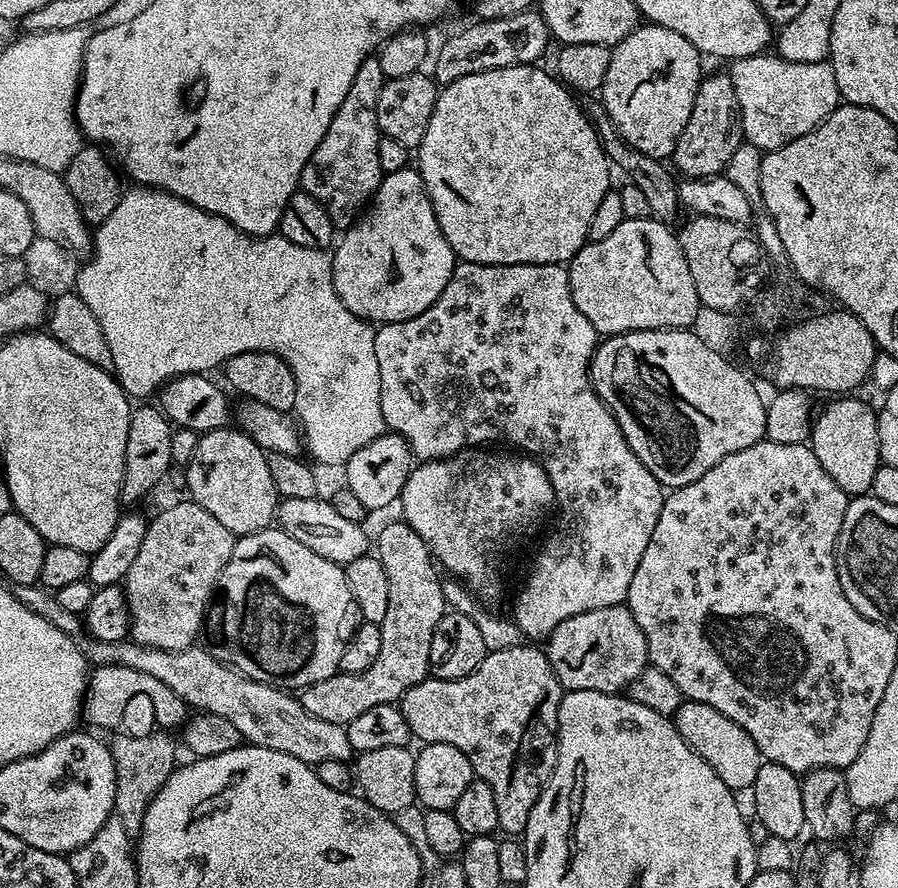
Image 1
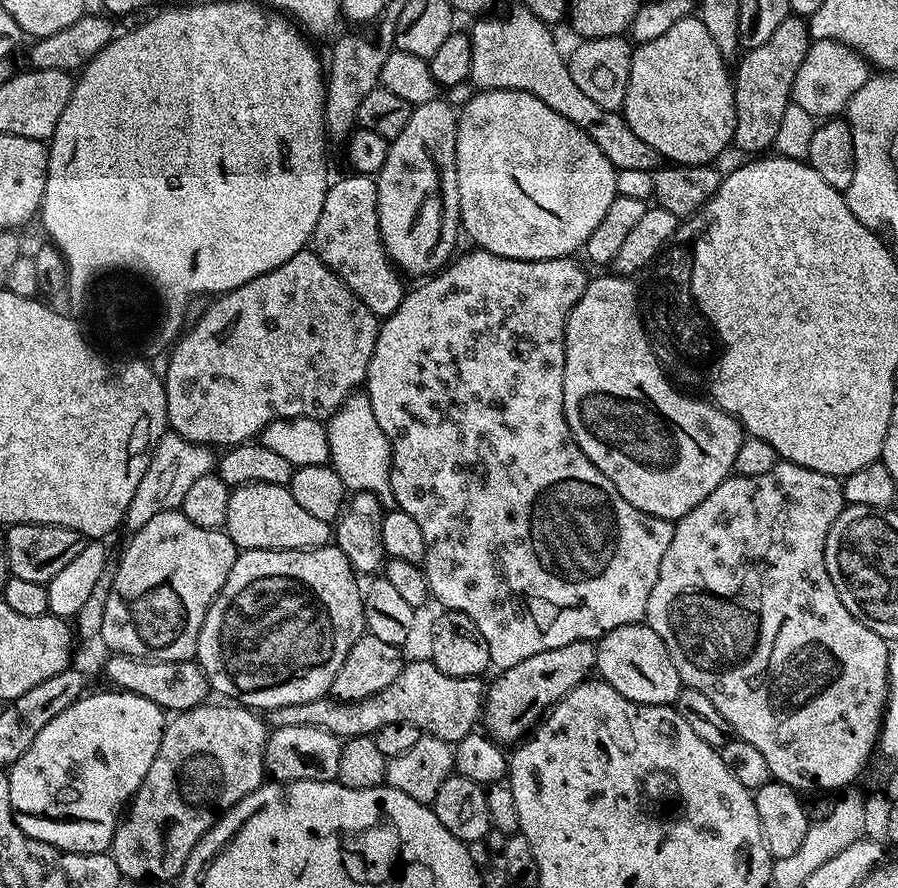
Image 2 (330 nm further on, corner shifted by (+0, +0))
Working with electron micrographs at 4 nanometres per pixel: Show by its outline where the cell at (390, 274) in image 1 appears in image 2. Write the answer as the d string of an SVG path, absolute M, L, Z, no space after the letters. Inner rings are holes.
M443 98L417 104L406 122L402 134L388 145L386 162L375 177L378 194L378 226L388 257L401 273L409 277L428 278L440 271L453 259L456 235L462 232L460 203L458 202L458 170L456 169L457 109L451 108Z

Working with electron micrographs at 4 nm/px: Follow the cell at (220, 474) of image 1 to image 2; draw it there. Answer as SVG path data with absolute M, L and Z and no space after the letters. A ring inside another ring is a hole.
M242 484L233 487L226 506L223 531L227 532L237 549L279 548L282 552L322 548L334 536L333 525L302 510L291 487L283 484Z

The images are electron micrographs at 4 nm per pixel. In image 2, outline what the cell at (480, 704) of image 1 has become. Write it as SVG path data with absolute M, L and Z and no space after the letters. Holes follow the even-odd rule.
M579 640L570 642L570 646L558 646L558 650L534 654L534 658L518 662L518 666L503 669L497 675L500 677L486 688L482 724L487 735L504 746L523 740L548 709L553 708L570 689L593 675L595 666L596 644L591 640Z

